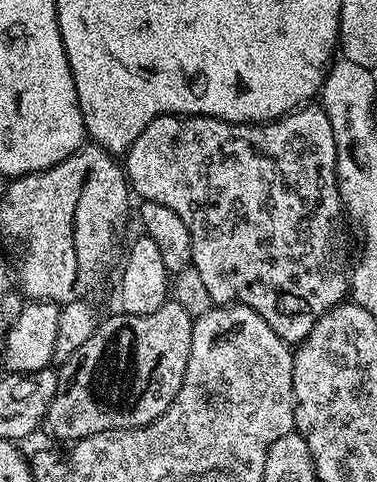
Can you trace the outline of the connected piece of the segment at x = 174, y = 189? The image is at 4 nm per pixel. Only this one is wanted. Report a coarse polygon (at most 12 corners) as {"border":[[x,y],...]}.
{"border":[[159,115],[122,166],[213,304],[350,295],[333,126]]}

